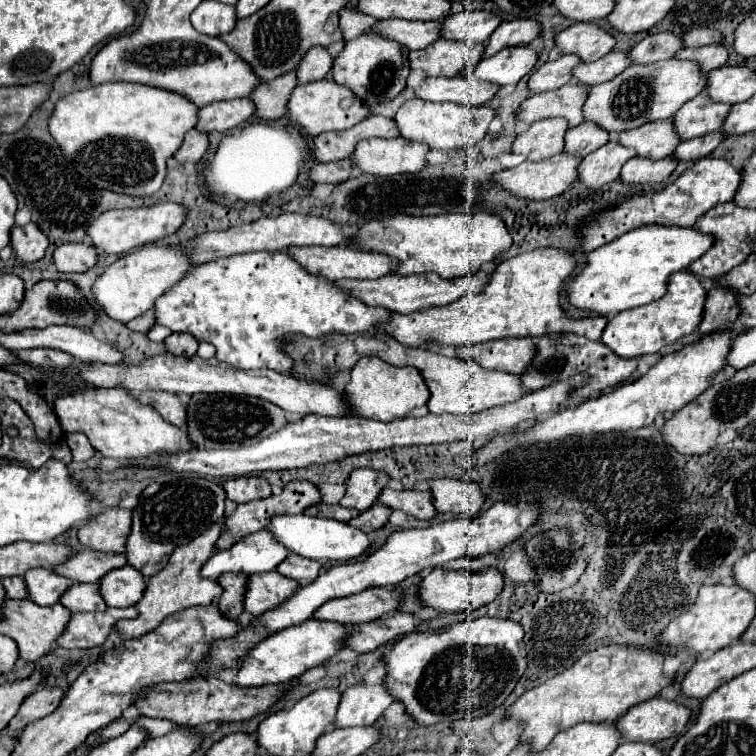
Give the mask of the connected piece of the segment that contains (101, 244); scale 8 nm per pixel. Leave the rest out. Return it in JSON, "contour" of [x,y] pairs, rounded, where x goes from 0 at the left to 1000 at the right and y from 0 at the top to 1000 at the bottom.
{"contour":[[[214,267],[206,272],[172,275],[172,278],[146,278],[146,280],[138,280],[122,296],[116,296],[114,307],[132,333],[161,336],[161,333],[185,328],[190,323],[201,323],[206,317],[214,317],[214,315],[230,310],[243,296],[246,286],[249,286],[249,275],[241,270],[233,270],[233,267]]]}

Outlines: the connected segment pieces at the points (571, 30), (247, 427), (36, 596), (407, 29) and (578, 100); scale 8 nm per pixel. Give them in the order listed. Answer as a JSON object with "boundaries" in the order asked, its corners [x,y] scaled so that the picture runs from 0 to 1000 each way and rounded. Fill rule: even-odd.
{"boundaries":[[[[762,29],[735,48],[735,61],[741,61],[743,71],[762,71],[770,82],[786,82],[802,74],[812,58],[815,50],[783,29]]],[[[257,521],[251,534],[249,534],[249,571],[254,585],[259,587],[262,595],[294,595],[294,593],[320,593],[323,587],[336,587],[365,569],[370,569],[378,561],[376,542],[368,540],[365,534],[336,526],[336,524],[304,524],[304,521]]],[[[42,751],[32,759],[37,791],[45,794],[53,802],[69,802],[79,794],[79,788],[87,783],[87,778],[95,772],[95,767],[71,759],[63,751]]],[[[503,26],[492,34],[495,42],[503,42],[511,50],[519,50],[537,61],[540,66],[558,66],[577,53],[582,53],[585,29],[553,29],[553,26]]],[[[754,108],[738,119],[704,124],[685,143],[685,148],[683,148],[685,161],[704,164],[704,161],[712,161],[720,156],[741,153],[741,156],[749,156],[754,161],[754,167],[765,167],[772,161],[770,138],[775,135],[778,122],[780,122],[778,114]]]]}

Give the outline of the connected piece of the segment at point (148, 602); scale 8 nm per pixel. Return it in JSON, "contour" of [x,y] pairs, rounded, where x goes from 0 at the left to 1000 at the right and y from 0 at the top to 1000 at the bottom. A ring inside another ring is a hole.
{"contour":[[[294,690],[283,693],[270,706],[265,706],[262,712],[249,717],[246,722],[235,722],[228,730],[222,746],[193,770],[193,783],[190,783],[188,794],[180,799],[183,815],[177,820],[159,820],[151,828],[151,833],[156,839],[167,839],[172,847],[177,847],[177,844],[185,844],[185,841],[196,839],[198,833],[209,831],[212,823],[217,817],[222,817],[225,812],[233,812],[233,810],[254,804],[254,802],[275,802],[275,799],[280,799],[294,786],[294,778],[288,775],[286,767],[267,765],[265,762],[265,751],[278,738],[278,733],[283,730],[283,720],[286,720],[291,704],[294,704]]]}

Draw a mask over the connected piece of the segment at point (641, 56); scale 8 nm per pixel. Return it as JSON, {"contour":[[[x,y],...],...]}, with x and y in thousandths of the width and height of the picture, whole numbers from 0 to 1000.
{"contour":[[[873,42],[844,56],[833,66],[833,79],[836,85],[854,85],[878,77],[892,77],[892,71],[902,63],[905,63],[902,48],[894,48],[892,42]]]}

